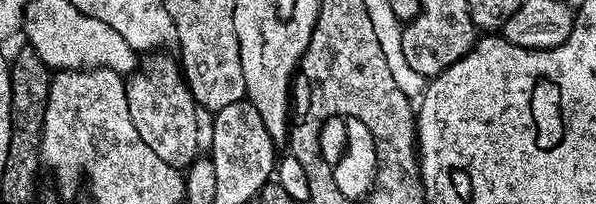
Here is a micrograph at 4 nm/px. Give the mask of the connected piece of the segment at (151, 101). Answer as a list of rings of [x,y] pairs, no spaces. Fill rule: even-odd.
[[[163,52],[150,55],[147,63],[130,75],[127,87],[127,103],[129,116],[133,120],[133,128],[137,128],[137,136],[165,160],[165,164],[186,168],[197,158],[200,151],[197,116],[200,111],[195,104],[195,97],[187,86],[187,80],[180,63],[166,58]]]

